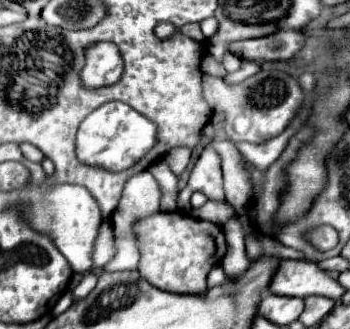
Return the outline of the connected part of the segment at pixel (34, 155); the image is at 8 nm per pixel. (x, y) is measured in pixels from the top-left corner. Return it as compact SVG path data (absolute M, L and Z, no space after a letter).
M23 144L23 146L21 146L21 152L23 152L23 156L25 156L27 160L31 160L31 162L41 164L41 162L45 160L45 156L39 152L39 148L35 148L35 146L31 146L31 144Z

